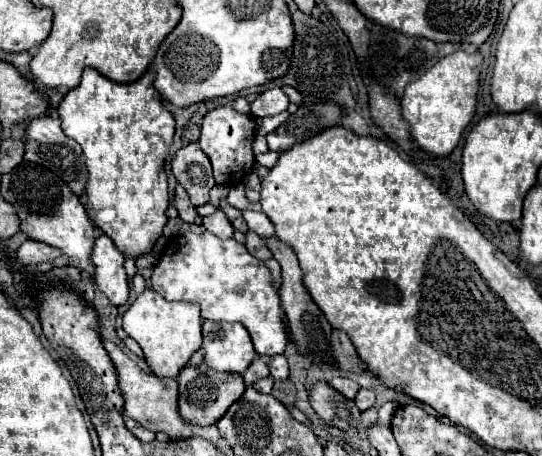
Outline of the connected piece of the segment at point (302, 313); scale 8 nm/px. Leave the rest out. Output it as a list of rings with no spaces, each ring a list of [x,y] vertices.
[[[268,238],[266,246],[270,248],[272,256],[278,260],[278,264],[282,266],[282,286],[280,286],[280,300],[282,300],[282,310],[286,314],[288,320],[288,328],[290,328],[290,340],[296,344],[298,352],[304,354],[306,358],[310,358],[314,364],[334,364],[334,354],[332,354],[332,328],[328,324],[328,320],[324,320],[322,310],[312,302],[310,294],[306,292],[306,288],[302,286],[302,270],[298,266],[298,258],[292,252],[292,248],[276,238]]]

